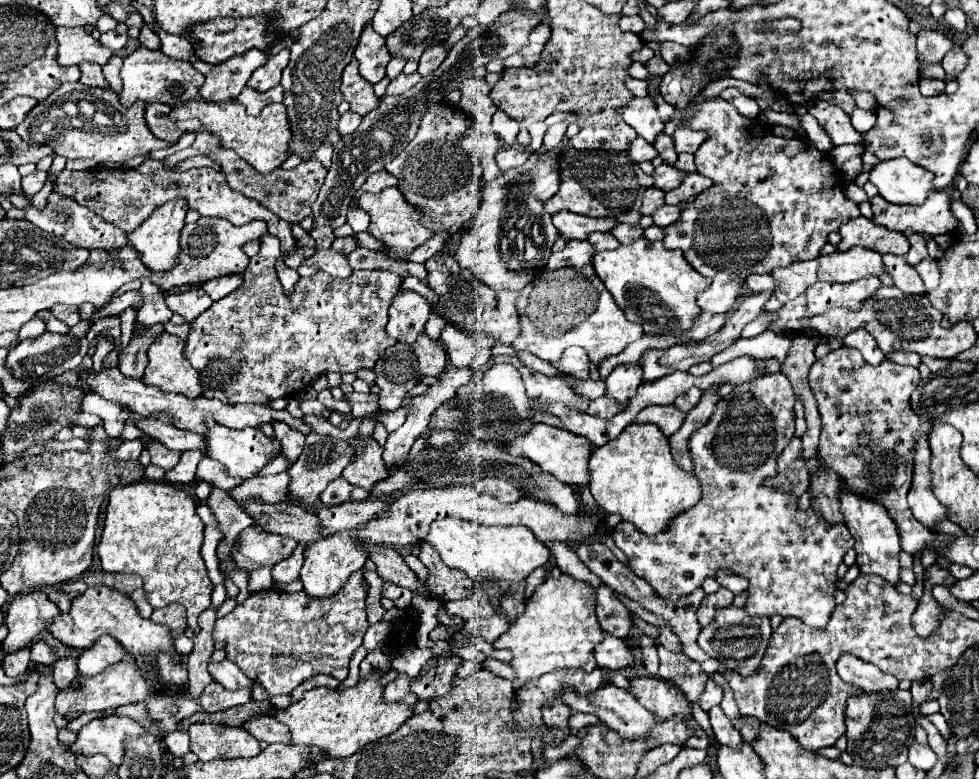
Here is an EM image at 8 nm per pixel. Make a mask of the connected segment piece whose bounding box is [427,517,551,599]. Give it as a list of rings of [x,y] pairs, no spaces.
[[[451,517],[435,521],[427,541],[439,551],[443,563],[465,571],[491,599],[501,599],[505,593],[513,595],[527,575],[537,567],[545,567],[551,557],[549,549],[527,527],[483,527]]]

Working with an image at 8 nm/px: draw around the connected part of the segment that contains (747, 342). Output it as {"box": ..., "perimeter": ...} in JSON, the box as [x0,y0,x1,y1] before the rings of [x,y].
{"box":[711,331,791,367],"perimeter":[[[765,331],[765,333],[751,337],[751,339],[739,339],[727,351],[721,351],[719,355],[715,355],[715,359],[711,359],[711,365],[719,367],[719,365],[729,363],[729,361],[743,357],[743,355],[749,355],[755,359],[775,359],[775,361],[783,363],[789,347],[791,347],[791,339],[781,337],[773,331]]]}

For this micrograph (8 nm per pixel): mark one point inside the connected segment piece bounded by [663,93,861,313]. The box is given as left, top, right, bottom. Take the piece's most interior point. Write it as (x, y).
(774, 201)

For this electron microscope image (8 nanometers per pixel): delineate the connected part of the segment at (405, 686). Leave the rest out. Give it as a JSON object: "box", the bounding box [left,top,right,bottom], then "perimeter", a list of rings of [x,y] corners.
{"box":[383,673,419,705],"perimeter":[[[399,673],[395,677],[395,681],[391,681],[387,687],[385,687],[385,693],[383,693],[389,701],[397,701],[397,703],[409,703],[409,705],[415,705],[419,701],[417,695],[413,695],[409,691],[409,677],[405,673]]]}

